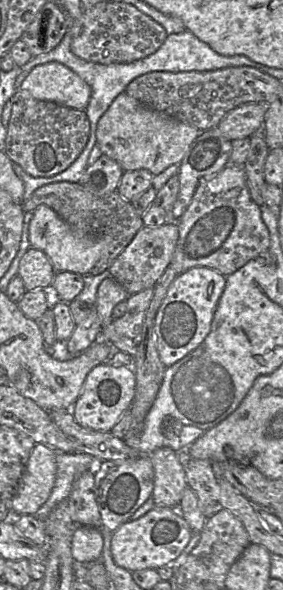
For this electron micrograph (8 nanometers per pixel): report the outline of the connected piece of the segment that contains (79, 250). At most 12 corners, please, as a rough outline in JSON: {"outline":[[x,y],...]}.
{"outline":[[48,206],[32,213],[30,248],[56,273],[89,275],[104,239],[75,234]]}

